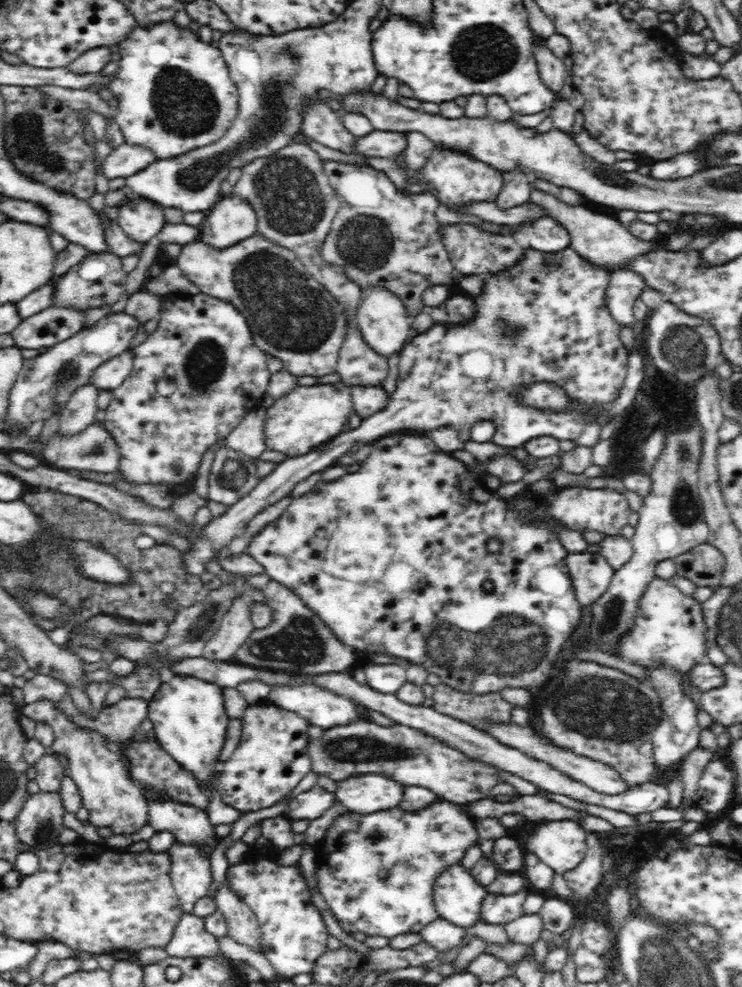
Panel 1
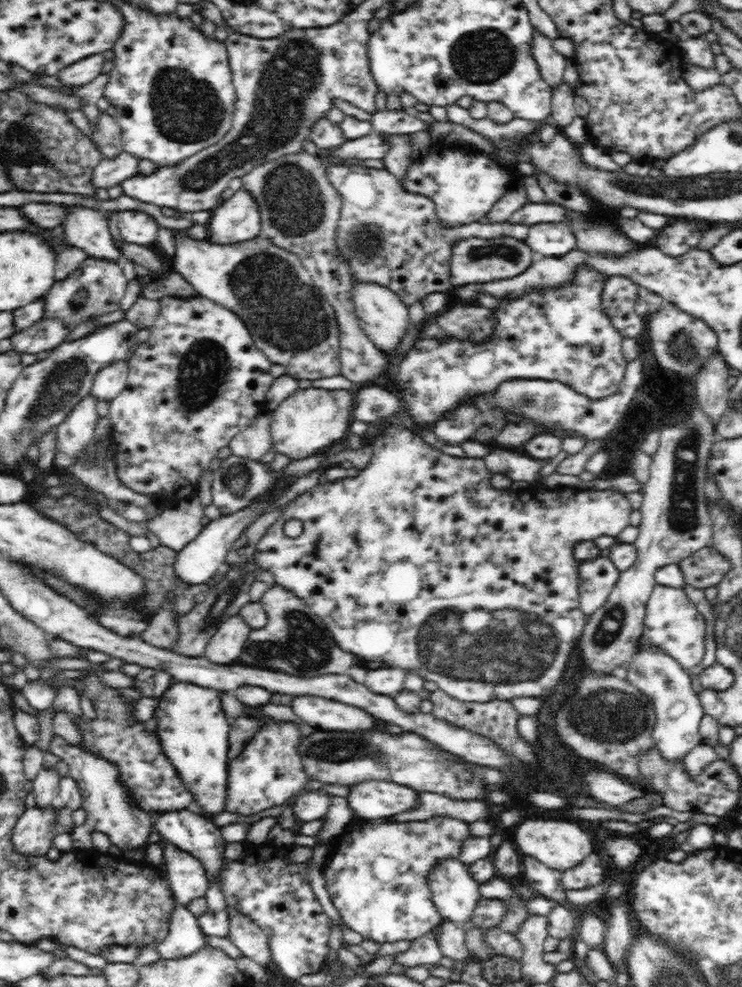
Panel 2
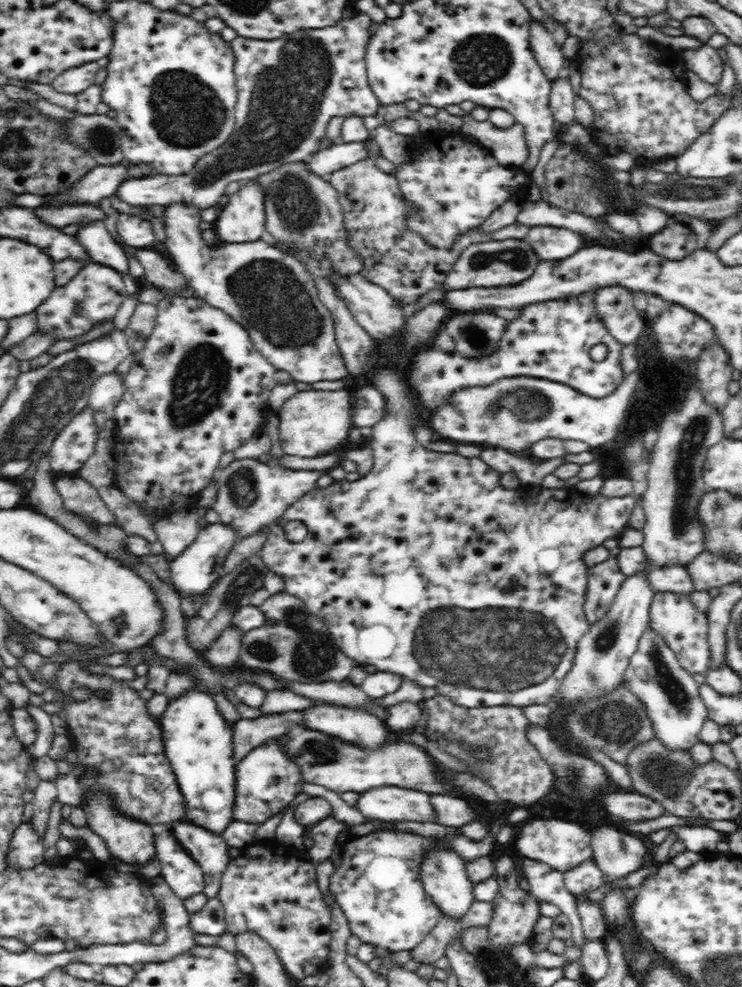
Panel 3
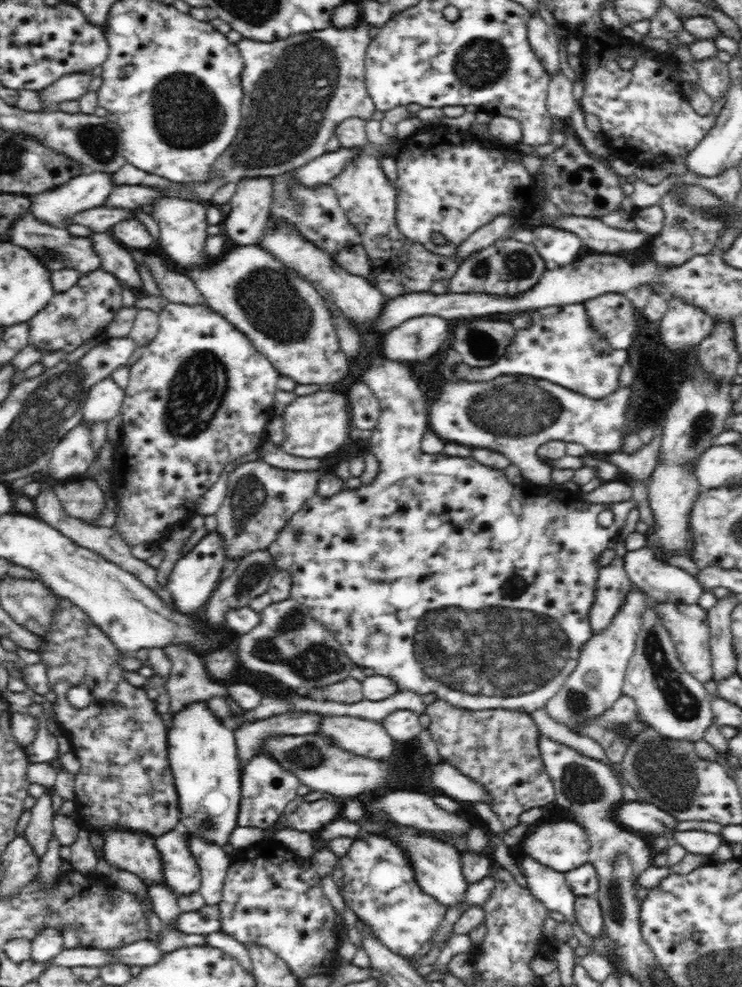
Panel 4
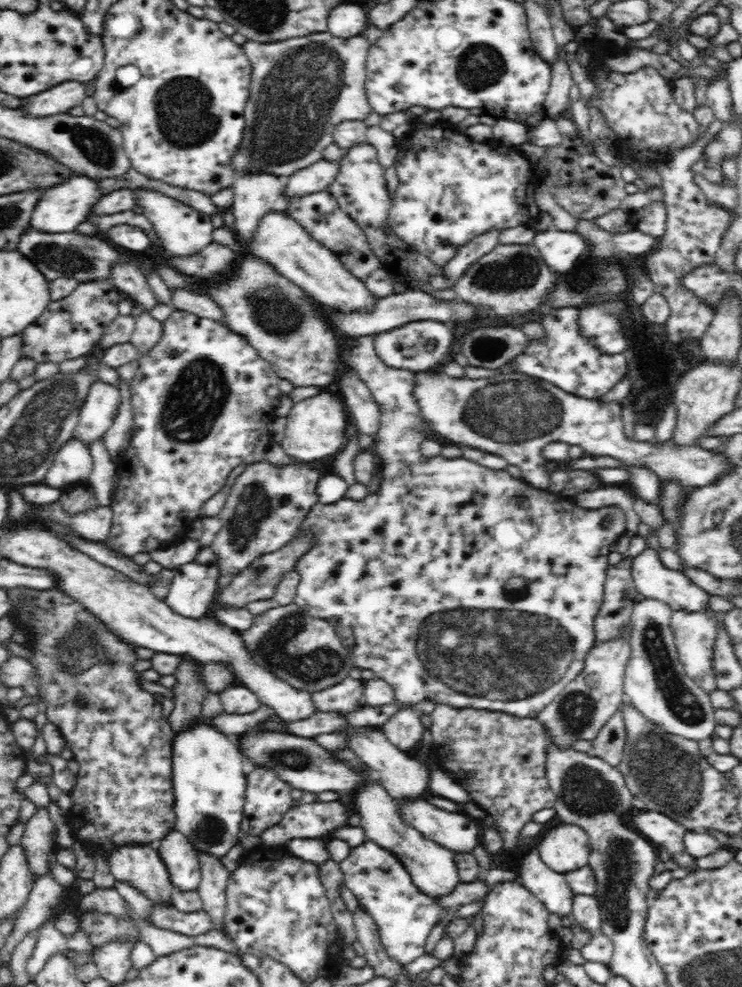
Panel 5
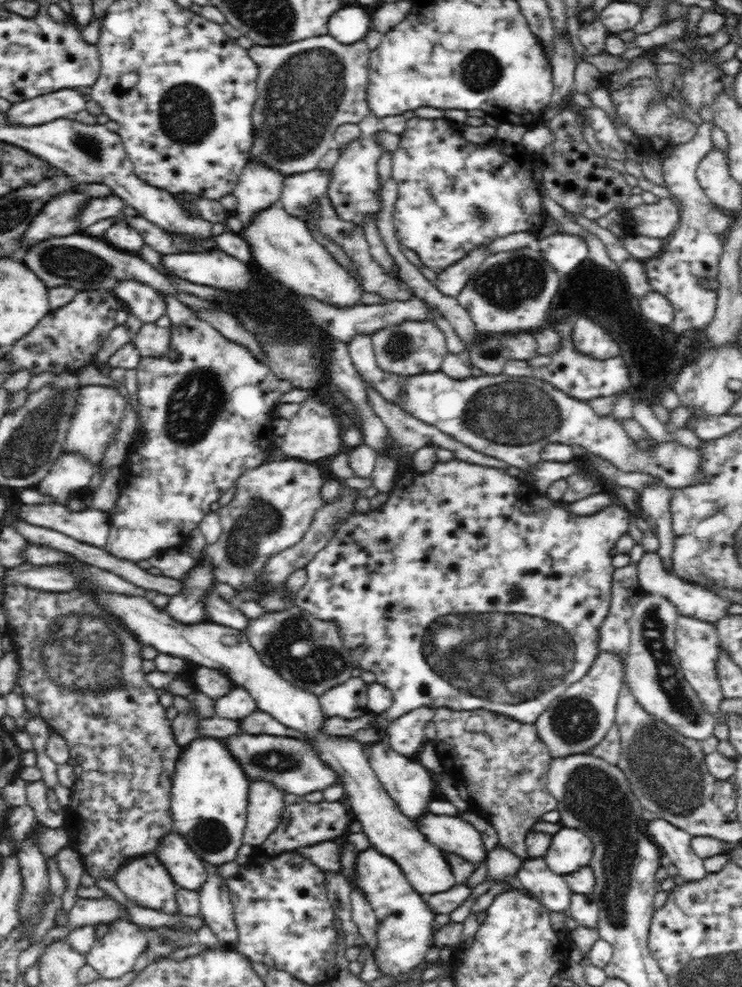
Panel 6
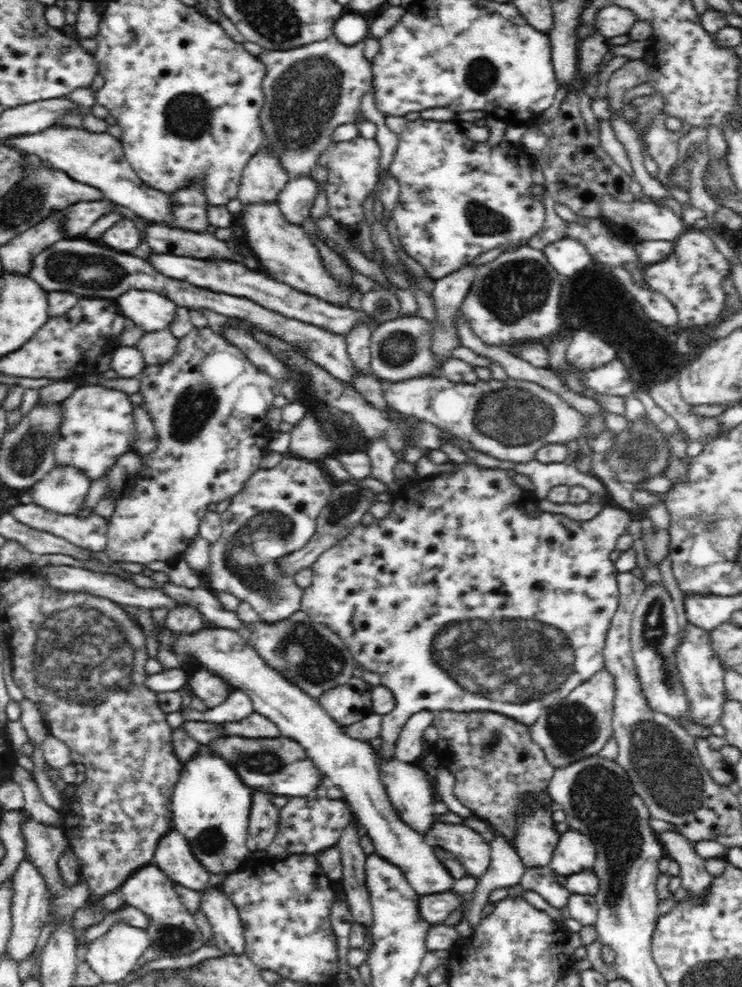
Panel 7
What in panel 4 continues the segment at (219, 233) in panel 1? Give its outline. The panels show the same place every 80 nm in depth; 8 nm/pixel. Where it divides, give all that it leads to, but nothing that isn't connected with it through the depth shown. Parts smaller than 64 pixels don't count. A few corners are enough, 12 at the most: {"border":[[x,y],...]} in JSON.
{"border":[[271,177],[242,178],[224,222],[228,240],[258,244],[271,216]]}

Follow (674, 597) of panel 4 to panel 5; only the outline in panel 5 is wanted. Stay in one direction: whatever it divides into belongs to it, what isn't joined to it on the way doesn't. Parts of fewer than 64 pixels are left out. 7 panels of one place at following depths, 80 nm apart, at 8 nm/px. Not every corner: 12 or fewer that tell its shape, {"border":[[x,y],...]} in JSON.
{"border":[[648,547],[633,560],[640,595],[676,611],[712,612],[710,594]]}

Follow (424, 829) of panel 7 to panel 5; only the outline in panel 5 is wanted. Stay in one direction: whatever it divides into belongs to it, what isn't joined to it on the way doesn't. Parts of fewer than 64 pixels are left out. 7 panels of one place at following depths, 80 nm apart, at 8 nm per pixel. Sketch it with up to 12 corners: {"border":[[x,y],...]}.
{"border":[[352,727],[347,746],[399,805],[428,798],[430,768],[380,727]]}

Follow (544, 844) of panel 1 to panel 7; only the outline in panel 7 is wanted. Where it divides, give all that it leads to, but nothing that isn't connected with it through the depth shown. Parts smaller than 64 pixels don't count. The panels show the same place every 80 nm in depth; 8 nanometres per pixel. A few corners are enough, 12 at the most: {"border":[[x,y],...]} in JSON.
{"border":[[569,829],[555,846],[555,874],[593,868],[593,841]]}

